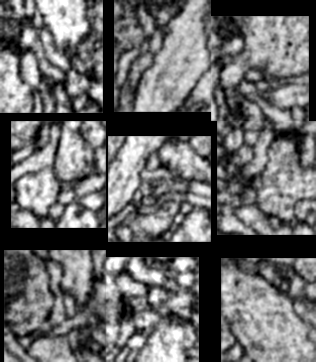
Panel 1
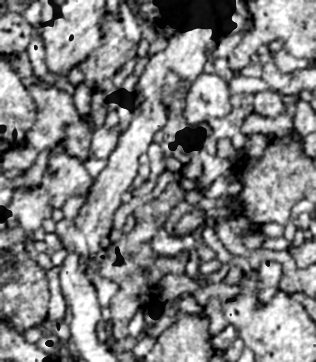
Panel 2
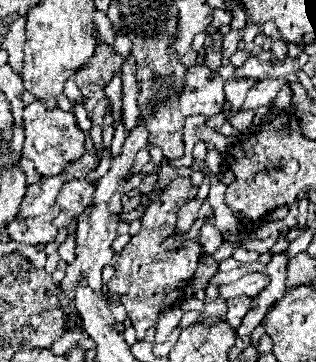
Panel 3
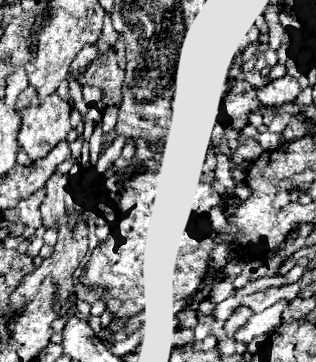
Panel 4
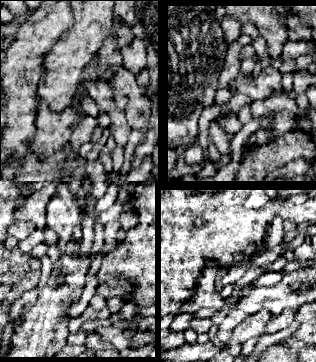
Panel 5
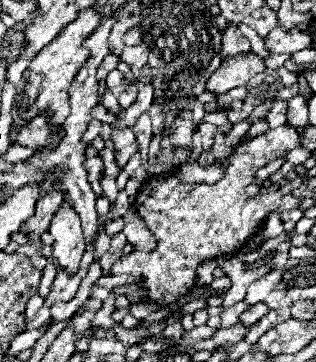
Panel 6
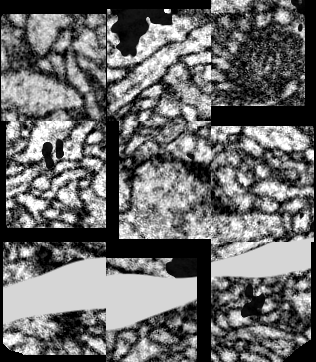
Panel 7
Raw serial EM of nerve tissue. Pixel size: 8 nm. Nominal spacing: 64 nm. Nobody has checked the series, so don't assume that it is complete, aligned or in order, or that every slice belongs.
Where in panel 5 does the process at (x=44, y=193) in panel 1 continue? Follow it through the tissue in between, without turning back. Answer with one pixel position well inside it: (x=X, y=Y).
(x=35, y=208)

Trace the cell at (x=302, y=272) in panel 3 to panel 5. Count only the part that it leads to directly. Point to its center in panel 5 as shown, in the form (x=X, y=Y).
(x=279, y=322)

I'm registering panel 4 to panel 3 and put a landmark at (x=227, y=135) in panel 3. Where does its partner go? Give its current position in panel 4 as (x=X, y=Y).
(x=253, y=150)

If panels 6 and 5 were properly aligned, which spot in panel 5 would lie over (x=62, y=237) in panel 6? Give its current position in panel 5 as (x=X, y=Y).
(x=59, y=231)

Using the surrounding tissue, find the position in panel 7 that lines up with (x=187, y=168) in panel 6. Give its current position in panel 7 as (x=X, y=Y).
(x=196, y=173)

